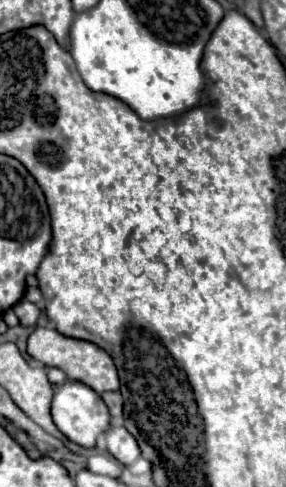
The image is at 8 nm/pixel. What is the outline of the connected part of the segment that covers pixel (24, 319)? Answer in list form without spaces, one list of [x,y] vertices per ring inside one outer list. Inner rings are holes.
[[[22,298],[18,304],[14,304],[12,310],[18,316],[18,320],[20,320],[22,326],[34,326],[36,320],[38,320],[38,316],[40,316],[40,308],[36,304],[28,302],[26,298]]]

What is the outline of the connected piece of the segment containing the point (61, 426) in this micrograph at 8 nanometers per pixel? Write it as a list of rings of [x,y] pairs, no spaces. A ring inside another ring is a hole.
[[[66,380],[64,384],[60,384],[56,388],[56,394],[54,394],[54,402],[52,402],[52,418],[58,426],[58,430],[70,438],[72,442],[84,446],[84,448],[92,448],[96,446],[96,438],[108,430],[110,426],[110,412],[104,404],[104,400],[86,384],[82,382],[76,382],[76,380]]]

